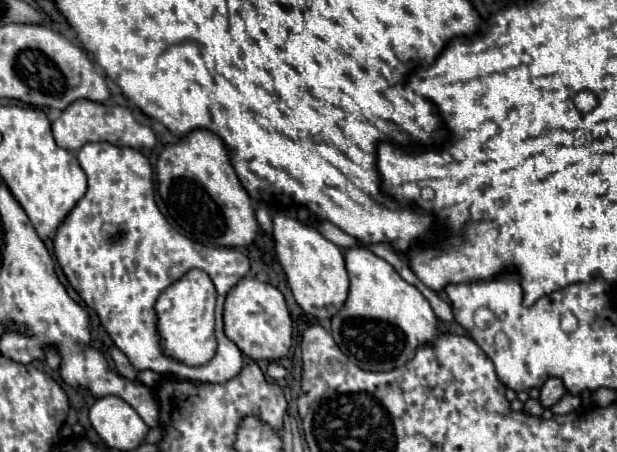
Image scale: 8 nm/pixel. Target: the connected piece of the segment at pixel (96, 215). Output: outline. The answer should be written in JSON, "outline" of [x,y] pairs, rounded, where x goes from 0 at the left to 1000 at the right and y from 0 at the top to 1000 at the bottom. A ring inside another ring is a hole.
{"outline":[[[175,312],[139,316],[123,334],[123,352],[143,392],[143,423],[104,480],[88,520],[88,569],[120,644],[159,692],[162,715],[220,821],[243,816],[259,830],[327,847],[366,847],[382,834],[395,794],[382,759],[363,737],[360,688],[366,653],[405,595],[402,569],[373,546],[334,546],[279,507],[250,445],[246,369],[224,330],[191,325]],[[311,595],[334,600],[353,644],[350,785],[321,812],[305,812],[263,777],[250,684],[259,648]]]}

